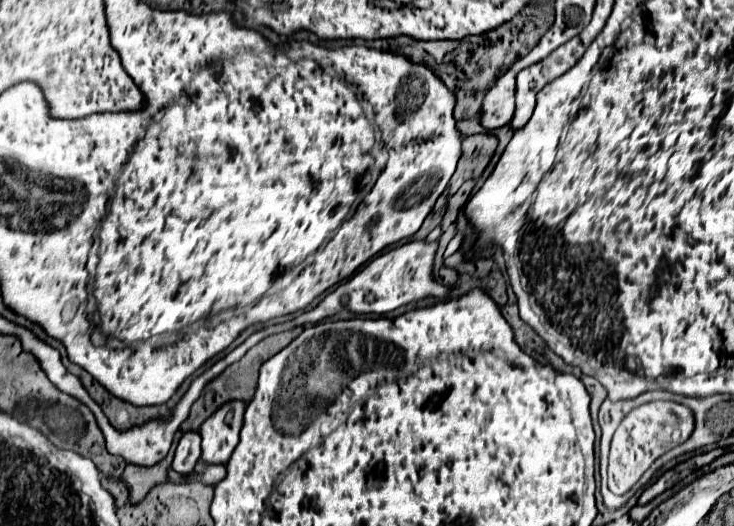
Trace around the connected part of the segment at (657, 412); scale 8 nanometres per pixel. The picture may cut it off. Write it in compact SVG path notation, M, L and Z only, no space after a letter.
M653 401L641 407L635 407L617 427L611 451L609 451L609 489L617 495L627 493L639 477L647 471L647 467L663 453L683 443L693 431L693 411L685 405L671 401Z

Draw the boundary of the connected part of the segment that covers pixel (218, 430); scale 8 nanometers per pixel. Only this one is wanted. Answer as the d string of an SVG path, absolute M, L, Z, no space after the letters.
M233 401L221 405L211 417L207 417L199 429L203 439L203 455L205 463L227 463L233 449L239 443L239 431L243 425L245 401Z

